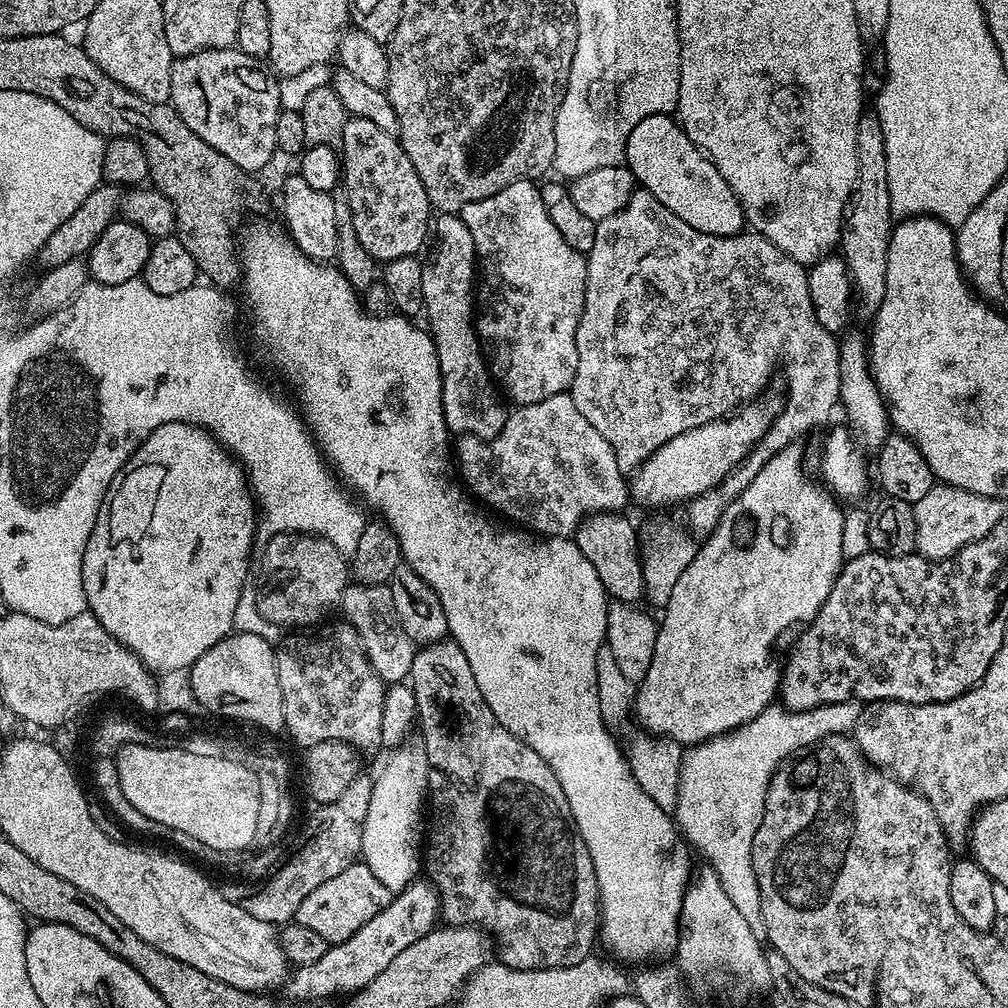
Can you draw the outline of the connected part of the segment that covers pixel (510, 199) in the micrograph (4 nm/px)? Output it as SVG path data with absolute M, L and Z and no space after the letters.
M530 180L510 182L510 186L498 190L498 194L490 194L490 198L470 202L458 215L466 222L466 230L470 230L470 238L474 238L474 246L476 247L479 284L474 292L474 304L478 309L474 327L476 335L480 337L483 355L486 357L490 371L498 381L499 387L503 389L506 396L506 391L508 391L509 397L507 396L507 399L509 401L512 399L513 405L516 406L542 402L559 392L568 392L574 382L574 374L578 370L576 331L578 330L578 322L582 318L584 299L586 298L586 266L588 262L585 253L574 250L574 246L570 246L562 238L562 234L558 234L558 226L554 226L554 222L550 222L550 214L546 214L546 206L542 202L540 188Z

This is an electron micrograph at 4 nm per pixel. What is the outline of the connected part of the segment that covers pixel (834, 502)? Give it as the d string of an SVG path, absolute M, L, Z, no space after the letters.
M789 446L770 457L758 471L754 480L730 502L728 508L721 514L721 520L711 535L697 547L696 557L690 562L690 566L682 570L682 578L678 578L678 583L674 585L670 598L662 605L664 621L661 619L658 624L654 642L654 658L650 662L650 670L646 670L646 678L639 681L634 705L634 716L640 719L642 727L649 728L656 735L653 737L667 738L681 746L691 746L702 744L705 740L712 740L715 736L723 736L725 732L732 732L735 728L757 720L777 699L780 691L782 668L779 663L776 665L772 661L772 647L775 646L776 639L787 628L792 628L795 624L800 624L799 626L811 624L820 607L826 602L826 598L830 598L830 590L838 578L840 569L846 563L846 558L842 554L845 509L841 501L837 500L827 487L819 483L816 485L814 481L808 480L803 466L800 465L800 452L797 448Z

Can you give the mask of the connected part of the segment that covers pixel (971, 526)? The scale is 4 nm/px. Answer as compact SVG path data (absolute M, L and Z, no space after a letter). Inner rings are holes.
M933 483L931 490L914 505L916 523L916 552L930 562L948 560L955 552L961 552L967 544L980 540L994 526L1005 519L1003 499L974 494L970 490L955 488L949 484Z

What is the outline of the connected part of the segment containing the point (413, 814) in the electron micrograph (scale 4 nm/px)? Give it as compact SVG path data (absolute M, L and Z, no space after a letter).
M393 747L380 773L375 773L370 796L370 810L362 832L362 862L392 893L401 892L422 872L422 833L426 824L428 791L428 755L423 747Z

